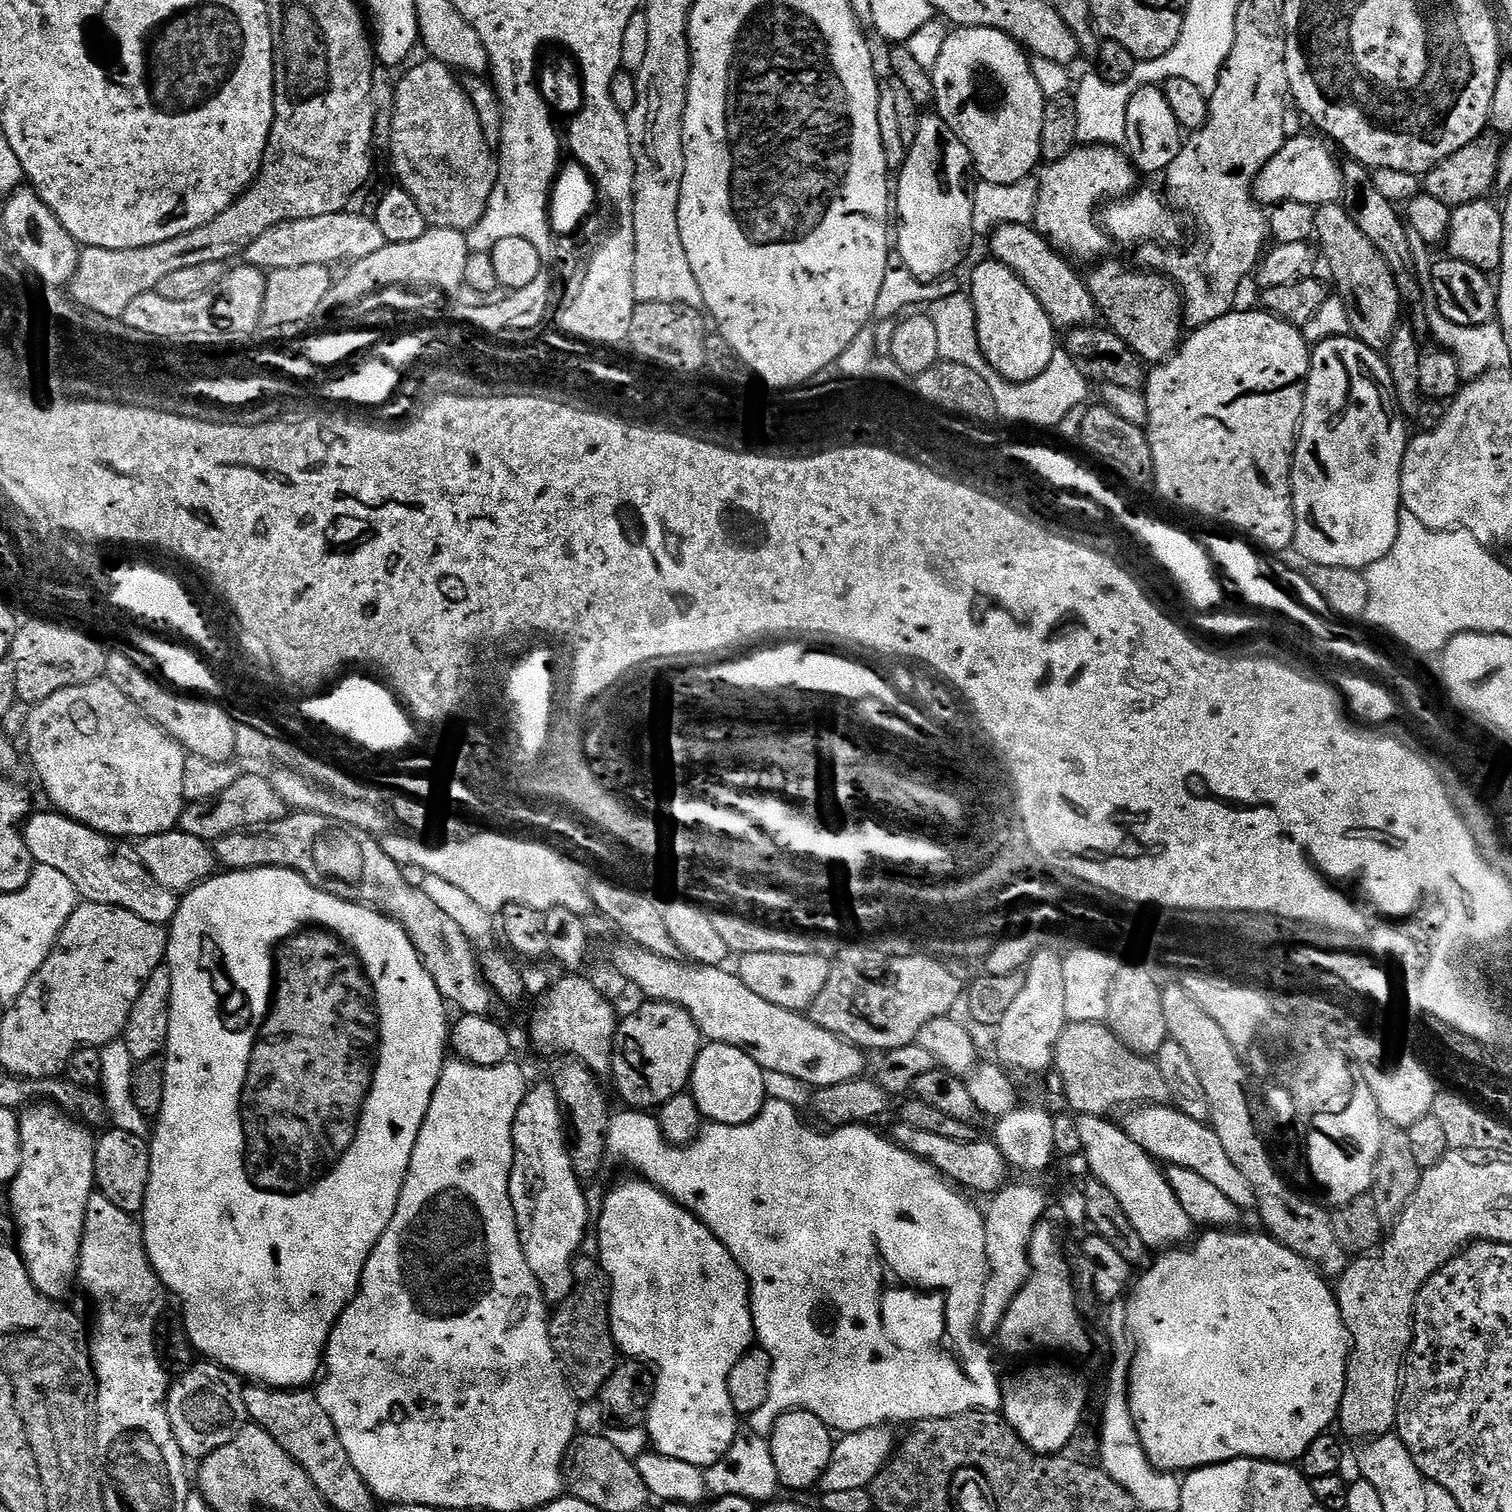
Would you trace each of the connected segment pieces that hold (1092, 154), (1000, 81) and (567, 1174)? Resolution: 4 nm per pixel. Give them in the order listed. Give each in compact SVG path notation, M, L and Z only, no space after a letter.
M1110 144L1077 146L1072 149L1070 154L1066 154L1066 158L1045 163L1038 172L1040 196L1037 198L1034 219L1036 231L1039 232L1057 252L1063 254L1065 257L1071 258L1073 261L1099 261L1101 257L1107 253L1104 251L1107 250L1108 244L1110 245L1110 237L1108 233L1104 231L1101 221L1098 219L1098 209L1105 202L1119 200L1137 191L1138 183L1136 184L1136 176L1138 177L1136 165L1132 163L1131 159L1129 159L1119 147Z
M962 28L949 31L946 46L938 62L930 69L934 82L935 111L958 134L972 155L972 164L981 181L1010 184L1025 179L1037 171L1042 157L1042 114L1046 98L1032 72L1029 53L1014 43L1002 30L993 28Z
M551 1082L533 1083L529 1087L514 1118L512 1141L516 1153L510 1174L510 1194L517 1217L524 1218L527 1214L528 1195L532 1195L532 1225L526 1228L524 1240L526 1262L530 1262L530 1270L534 1270L538 1278L545 1301L555 1306L572 1295L572 1265L578 1259L576 1251L583 1246L588 1232L588 1196L570 1162L566 1121Z

